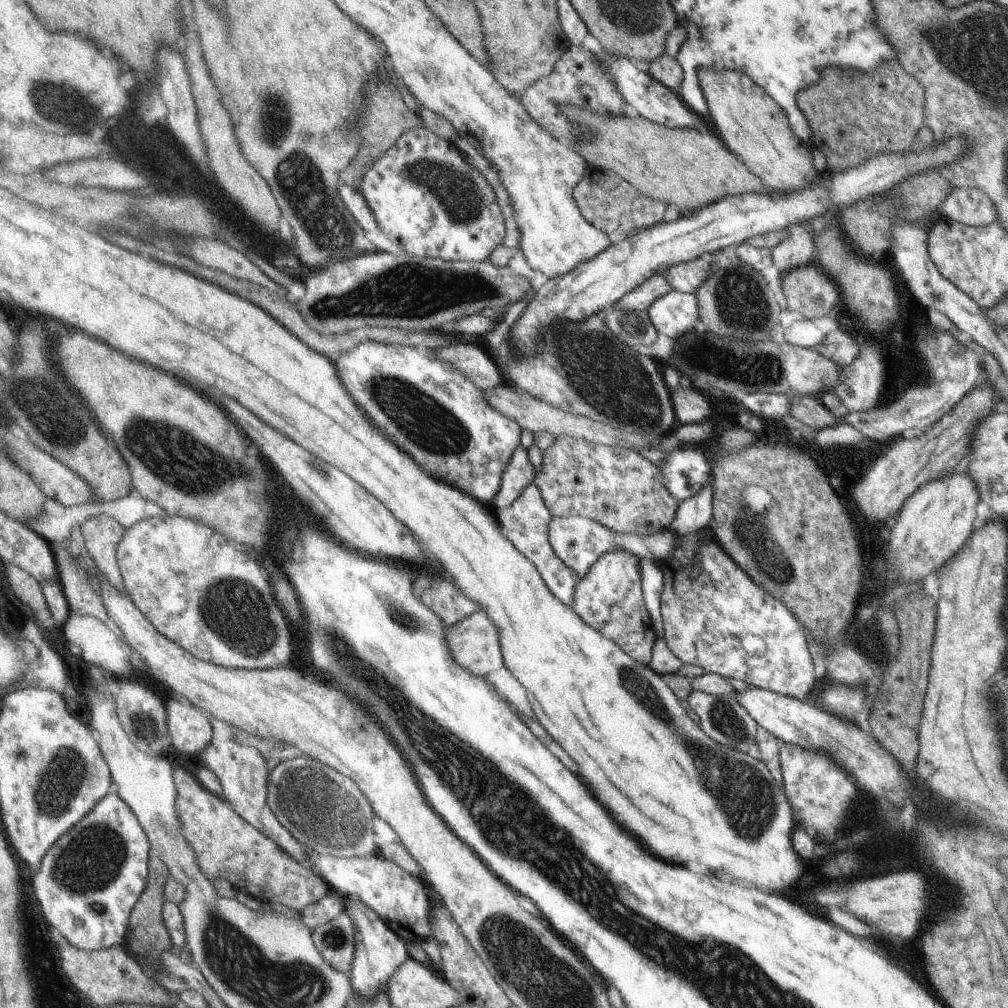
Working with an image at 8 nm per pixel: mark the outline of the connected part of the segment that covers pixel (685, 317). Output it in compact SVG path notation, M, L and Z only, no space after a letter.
M671 290L654 301L645 312L656 332L677 339L693 331L693 324L699 318L699 303L694 294Z

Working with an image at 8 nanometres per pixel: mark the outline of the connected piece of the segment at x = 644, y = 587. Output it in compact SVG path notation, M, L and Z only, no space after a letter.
M640 558L638 561L639 586L643 596L643 605L649 616L654 634L663 636L660 615L660 593L662 590L662 574L655 558Z

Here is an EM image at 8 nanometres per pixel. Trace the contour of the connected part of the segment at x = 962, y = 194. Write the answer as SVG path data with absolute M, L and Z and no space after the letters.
M969 187L951 188L937 212L947 221L957 221L970 227L980 227L996 219L996 212L987 195Z

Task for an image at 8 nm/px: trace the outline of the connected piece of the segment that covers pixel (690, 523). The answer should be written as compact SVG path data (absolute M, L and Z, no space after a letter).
M707 483L696 495L683 499L676 508L669 530L679 535L702 531L712 520L712 484Z

